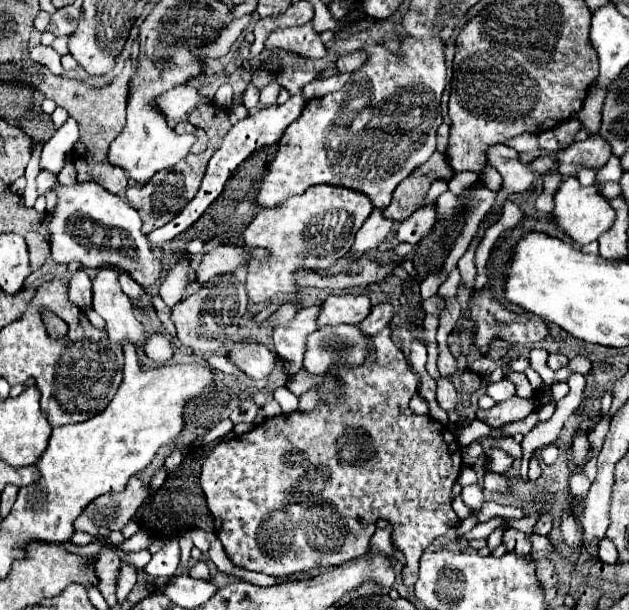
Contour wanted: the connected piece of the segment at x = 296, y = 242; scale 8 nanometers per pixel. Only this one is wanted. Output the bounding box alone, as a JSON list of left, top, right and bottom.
[244,184,374,302]

